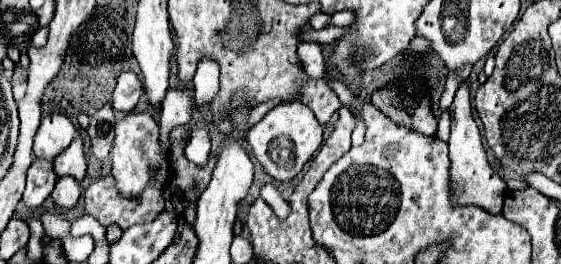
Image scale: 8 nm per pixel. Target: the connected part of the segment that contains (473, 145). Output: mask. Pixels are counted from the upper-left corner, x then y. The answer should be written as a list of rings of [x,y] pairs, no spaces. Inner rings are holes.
[[[461,81],[453,99],[451,109],[451,137],[449,137],[449,159],[451,159],[451,177],[455,187],[455,201],[457,203],[471,203],[479,205],[489,213],[501,213],[503,199],[507,195],[507,183],[495,175],[489,167],[481,133],[477,129],[477,123],[473,121],[471,103],[469,103],[469,83]]]

